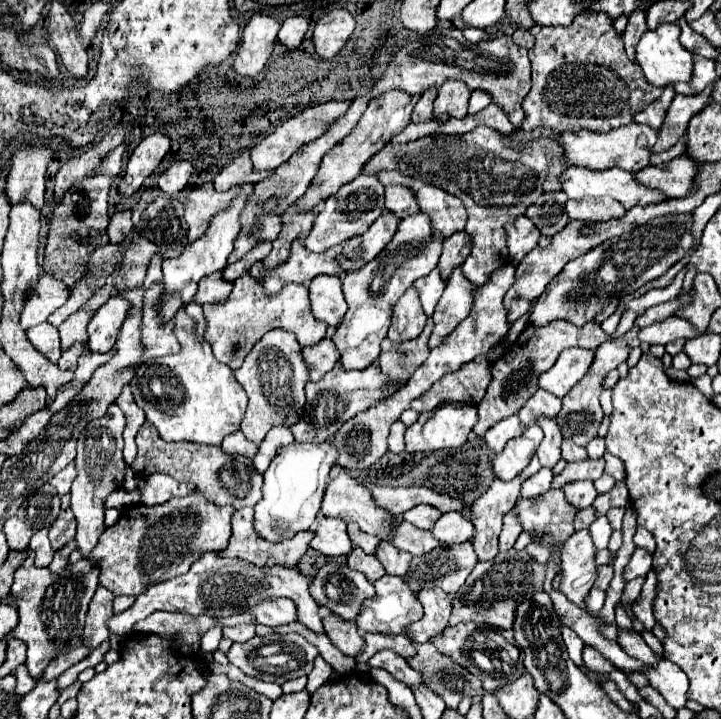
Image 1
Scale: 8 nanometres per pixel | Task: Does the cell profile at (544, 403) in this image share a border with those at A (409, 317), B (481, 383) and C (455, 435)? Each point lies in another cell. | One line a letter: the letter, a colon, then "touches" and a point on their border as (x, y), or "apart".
A: apart
B: apart
C: apart

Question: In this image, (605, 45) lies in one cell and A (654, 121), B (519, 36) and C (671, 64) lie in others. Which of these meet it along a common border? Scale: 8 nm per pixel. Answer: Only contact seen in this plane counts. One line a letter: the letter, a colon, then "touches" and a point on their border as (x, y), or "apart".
A: touches (648, 104)
B: touches (534, 40)
C: touches (645, 76)

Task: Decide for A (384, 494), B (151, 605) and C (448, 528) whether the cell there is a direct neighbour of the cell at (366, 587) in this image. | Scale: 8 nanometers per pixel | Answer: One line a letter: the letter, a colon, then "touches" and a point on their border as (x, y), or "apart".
A: apart
B: touches (311, 594)
C: apart

